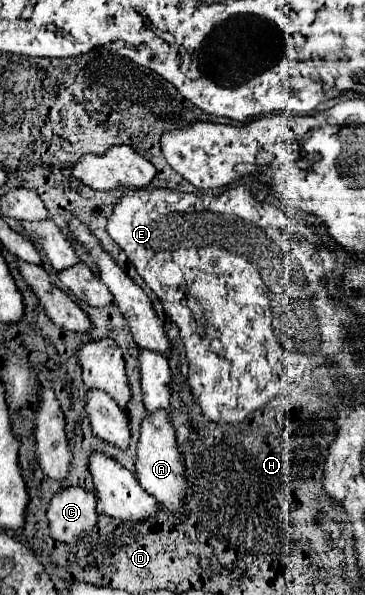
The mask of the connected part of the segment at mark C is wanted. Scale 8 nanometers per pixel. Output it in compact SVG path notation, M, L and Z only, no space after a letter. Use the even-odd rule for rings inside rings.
M68 487L54 495L46 517L52 537L60 543L74 545L98 523L96 495L82 487Z

